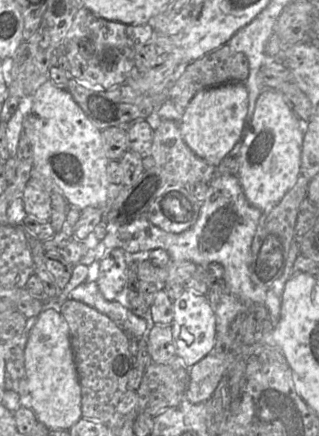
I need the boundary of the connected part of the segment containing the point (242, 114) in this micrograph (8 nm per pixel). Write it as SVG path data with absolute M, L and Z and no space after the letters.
M241 82L211 87L197 93L178 122L183 140L195 155L217 166L241 137L248 110L248 92Z

